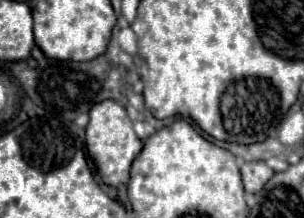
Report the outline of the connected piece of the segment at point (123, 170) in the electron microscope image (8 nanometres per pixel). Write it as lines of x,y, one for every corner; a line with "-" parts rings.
112,99
100,101
90,109
90,123
86,127
86,147
88,147
88,155
94,159
96,169
100,179
106,185
120,185
120,183
128,183
130,179
130,165
134,161
134,157
140,153
142,149
142,141
136,137
134,129
132,129
132,121
126,113
126,109

